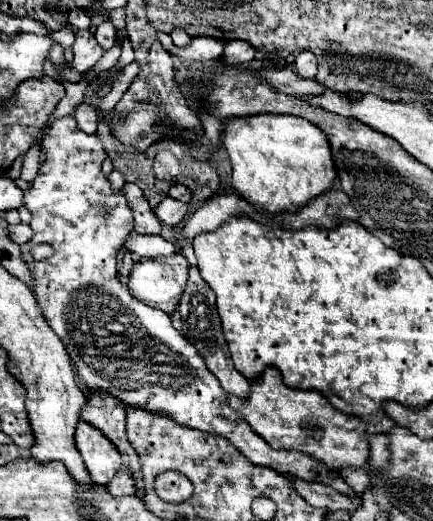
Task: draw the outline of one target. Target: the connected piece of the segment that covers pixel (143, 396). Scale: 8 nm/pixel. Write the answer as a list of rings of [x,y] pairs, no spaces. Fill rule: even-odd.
[[[63,116],[55,120],[53,126],[49,128],[47,136],[41,142],[41,152],[45,154],[45,162],[41,164],[39,174],[33,180],[33,186],[25,190],[25,208],[33,216],[31,220],[33,238],[21,246],[21,258],[23,262],[29,264],[33,272],[35,298],[43,310],[47,324],[61,338],[73,360],[73,366],[79,376],[79,386],[91,392],[105,392],[121,400],[123,406],[147,408],[147,412],[169,416],[181,426],[223,436],[253,464],[275,468],[279,474],[299,476],[307,482],[319,480],[343,492],[345,496],[353,496],[349,484],[339,480],[339,476],[321,462],[315,462],[313,458],[301,452],[273,450],[261,436],[255,436],[255,432],[243,420],[243,416],[227,404],[227,396],[223,396],[225,392],[219,386],[219,380],[215,380],[215,376],[207,370],[195,346],[189,344],[189,340],[185,340],[183,334],[179,334],[173,328],[171,318],[163,310],[151,308],[135,300],[129,288],[119,282],[117,252],[123,248],[127,236],[133,232],[133,210],[125,194],[115,192],[107,176],[102,172],[105,146],[101,140],[97,140],[97,134],[91,136],[85,134],[77,126],[73,116]],[[35,244],[49,244],[53,248],[53,256],[43,262],[31,260],[29,250]]]

